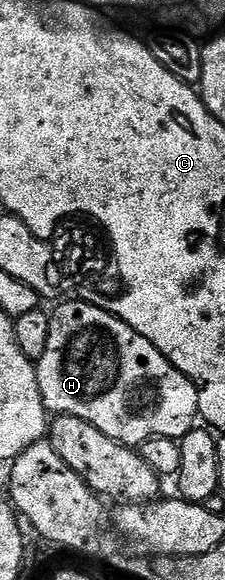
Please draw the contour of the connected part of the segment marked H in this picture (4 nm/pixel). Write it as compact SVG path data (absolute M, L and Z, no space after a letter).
M80 299L64 301L60 302L62 305L57 310L52 310L49 319L51 323L51 335L47 335L47 351L43 351L43 359L35 362L37 366L37 378L39 379L39 391L43 395L43 403L46 410L53 415L75 415L79 419L91 423L91 427L99 427L99 431L103 431L103 435L107 435L111 439L115 439L119 443L130 447L139 447L144 441L152 437L179 439L191 432L199 421L197 388L193 386L193 381L184 377L150 341L143 339L143 335L139 335L131 327L127 327L127 323L123 323L115 315L111 315L105 309L95 307L91 303Z

